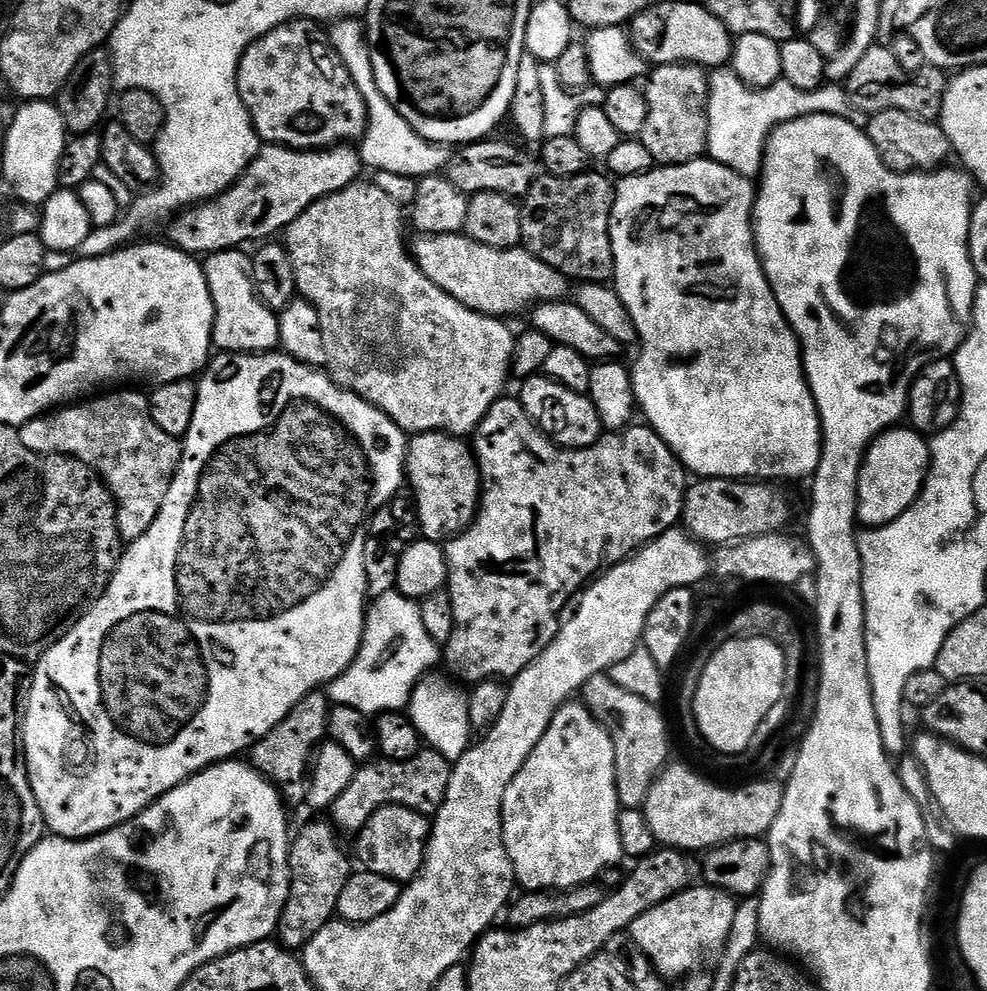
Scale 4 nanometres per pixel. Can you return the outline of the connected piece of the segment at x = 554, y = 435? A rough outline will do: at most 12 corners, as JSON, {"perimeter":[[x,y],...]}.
{"perimeter":[[543,374],[518,393],[533,424],[561,448],[602,435],[598,410]]}

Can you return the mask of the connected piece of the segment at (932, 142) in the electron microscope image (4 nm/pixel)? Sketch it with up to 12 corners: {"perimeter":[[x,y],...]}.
{"perimeter":[[891,108],[866,131],[891,172],[931,172],[952,152],[937,121]]}

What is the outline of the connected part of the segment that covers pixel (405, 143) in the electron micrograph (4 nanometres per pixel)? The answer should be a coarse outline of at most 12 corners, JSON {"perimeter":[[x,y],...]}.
{"perimeter":[[365,25],[326,35],[366,102],[363,167],[437,175],[449,149],[422,138],[372,76]]}

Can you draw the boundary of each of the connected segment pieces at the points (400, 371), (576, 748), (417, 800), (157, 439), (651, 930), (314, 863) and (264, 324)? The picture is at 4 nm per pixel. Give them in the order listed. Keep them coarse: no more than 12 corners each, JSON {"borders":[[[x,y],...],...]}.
{"borders":[[[370,182],[286,229],[326,371],[471,435],[516,336],[434,286]],[[557,708],[502,802],[524,892],[625,859],[612,732]],[[425,747],[359,765],[331,823],[359,833],[397,804],[435,817],[453,765]],[[116,391],[27,420],[26,450],[93,468],[121,541],[142,538],[182,444],[147,395]],[[693,886],[633,921],[661,974],[697,971],[736,924],[729,893]],[[337,829],[291,837],[279,943],[303,949],[336,916],[354,871]],[[240,248],[203,261],[221,353],[263,354],[280,343],[277,313],[252,285]]]}

